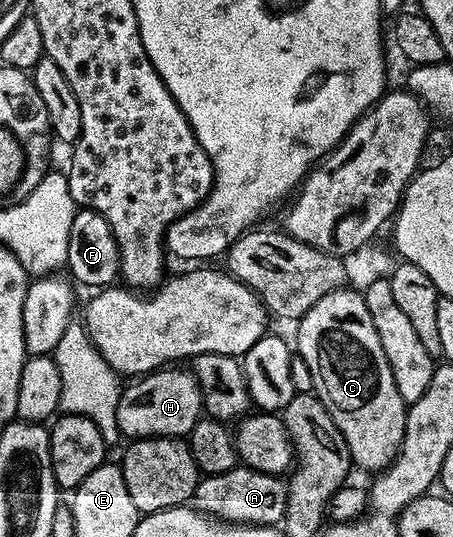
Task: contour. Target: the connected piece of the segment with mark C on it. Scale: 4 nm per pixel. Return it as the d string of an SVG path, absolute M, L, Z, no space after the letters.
M351 287L330 291L306 311L295 327L294 345L298 355L306 359L306 367L310 367L310 375L314 379L312 392L326 407L330 419L334 419L334 427L342 431L342 439L346 439L353 466L360 468L361 465L364 469L375 471L387 469L396 460L396 453L400 450L408 410L402 395L398 395L390 363L386 363L386 351L382 351L378 331L374 331L374 322L370 319L370 310L366 308L363 292Z

